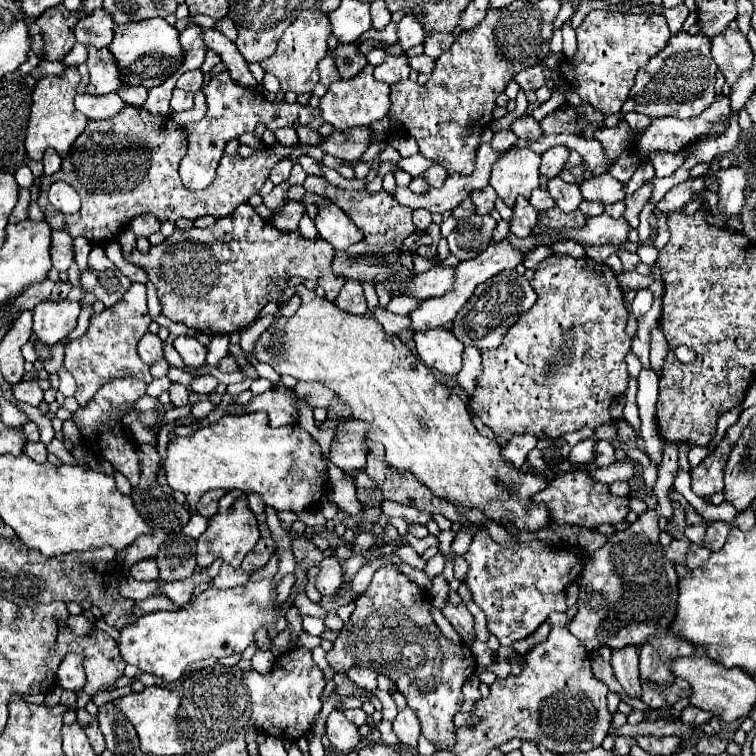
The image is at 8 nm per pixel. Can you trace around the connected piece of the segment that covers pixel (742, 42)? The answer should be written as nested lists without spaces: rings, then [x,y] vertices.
[[[726,28],[722,34],[712,38],[712,58],[724,74],[726,82],[734,86],[742,78],[742,72],[752,68],[754,54],[740,30]]]

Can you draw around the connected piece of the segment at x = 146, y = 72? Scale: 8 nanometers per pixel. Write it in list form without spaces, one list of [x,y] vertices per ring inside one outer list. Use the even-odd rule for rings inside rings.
[[[148,18],[142,22],[118,24],[114,28],[114,40],[110,44],[112,54],[118,58],[118,64],[124,68],[122,76],[128,78],[132,86],[154,88],[170,78],[184,62],[184,48],[180,44],[180,32],[168,24],[164,18]]]

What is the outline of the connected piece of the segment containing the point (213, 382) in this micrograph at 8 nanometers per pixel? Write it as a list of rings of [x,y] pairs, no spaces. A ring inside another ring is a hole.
[[[198,376],[198,378],[192,378],[192,384],[190,384],[190,392],[196,392],[196,394],[212,394],[218,386],[218,380],[214,376]]]

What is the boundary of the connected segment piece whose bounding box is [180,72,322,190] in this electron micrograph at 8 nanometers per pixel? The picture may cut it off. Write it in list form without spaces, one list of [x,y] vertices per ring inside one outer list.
[[[228,72],[212,76],[212,80],[204,88],[204,94],[208,102],[206,116],[200,122],[194,122],[184,128],[188,140],[188,152],[180,162],[180,178],[182,184],[190,190],[204,190],[206,186],[210,186],[216,176],[218,162],[224,156],[224,146],[246,132],[254,132],[254,128],[260,122],[264,122],[266,128],[272,132],[280,128],[298,128],[298,126],[308,126],[308,128],[312,126],[312,130],[318,130],[322,126],[322,116],[318,108],[312,108],[310,104],[302,106],[298,102],[288,104],[284,100],[268,102],[260,90],[240,86],[230,78]]]

